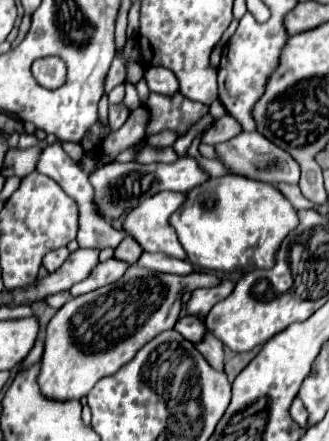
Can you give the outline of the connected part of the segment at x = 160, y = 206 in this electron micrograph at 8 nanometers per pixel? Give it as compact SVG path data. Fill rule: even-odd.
M158 192L156 196L144 200L144 204L138 204L138 206L126 216L126 220L124 220L124 230L130 232L144 250L148 250L148 252L162 252L162 254L166 254L166 256L184 260L184 258L186 258L186 252L184 252L184 248L180 246L178 236L176 236L176 230L174 230L172 224L170 224L170 216L184 204L184 200L186 200L186 194L182 194L182 192Z

